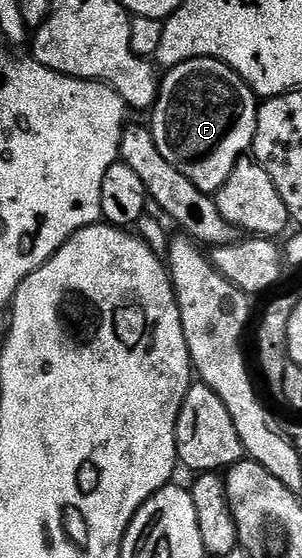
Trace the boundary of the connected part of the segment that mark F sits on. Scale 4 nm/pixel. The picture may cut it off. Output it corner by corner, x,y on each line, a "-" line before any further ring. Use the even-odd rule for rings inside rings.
213,57
190,59
178,63
163,74
160,94
150,110
152,138
158,151
162,151
162,159
166,159
170,167
182,171
182,175
186,175
186,179
190,179
190,183
194,183
198,191
215,195
222,183
230,179
230,171
234,171
240,158
252,148
256,134
257,108
256,94
229,65

